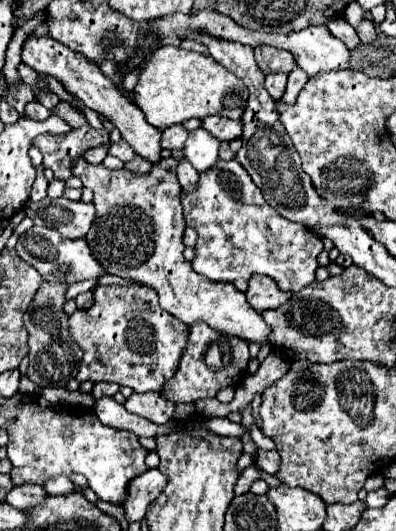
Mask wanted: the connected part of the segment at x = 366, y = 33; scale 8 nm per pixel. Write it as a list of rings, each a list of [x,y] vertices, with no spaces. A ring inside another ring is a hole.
[[[362,20],[360,26],[356,28],[356,32],[358,32],[358,36],[360,36],[360,40],[362,40],[364,44],[372,44],[372,42],[378,38],[378,34],[376,34],[376,24],[372,22],[372,20]]]

